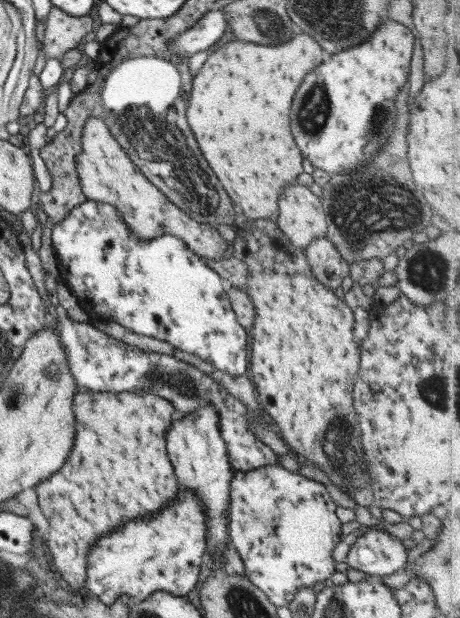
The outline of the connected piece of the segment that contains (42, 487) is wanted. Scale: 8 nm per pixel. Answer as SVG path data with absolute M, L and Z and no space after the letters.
M79 389L75 391L73 399L75 435L71 453L61 468L33 488L37 505L48 523L45 545L59 572L59 580L65 589L84 596L87 553L95 541L129 519L143 519L159 513L177 497L179 485L165 447L165 431L171 425L171 419L176 416L176 409L151 391L111 393Z

